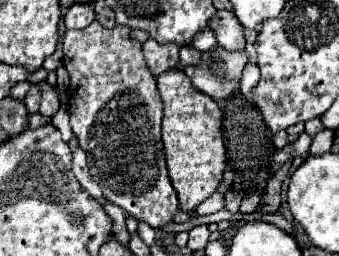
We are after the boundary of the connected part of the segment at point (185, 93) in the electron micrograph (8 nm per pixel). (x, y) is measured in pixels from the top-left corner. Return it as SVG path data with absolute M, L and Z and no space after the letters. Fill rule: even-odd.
M169 69L157 77L157 87L163 99L163 147L167 157L167 169L171 185L177 191L179 207L187 213L195 211L199 203L211 197L221 183L221 175L227 163L223 133L221 133L221 109L205 93L193 89L191 79L179 71Z

